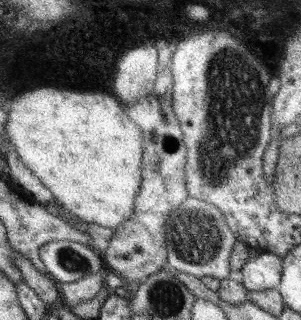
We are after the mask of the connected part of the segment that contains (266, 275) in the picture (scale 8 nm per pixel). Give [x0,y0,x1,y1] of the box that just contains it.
[237,252,282,291]

